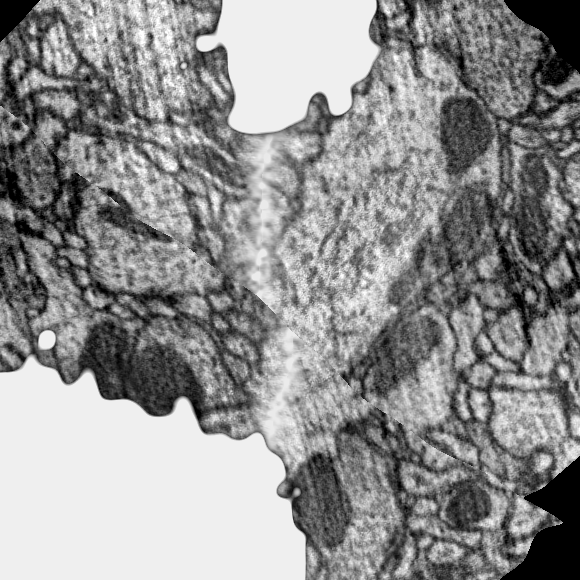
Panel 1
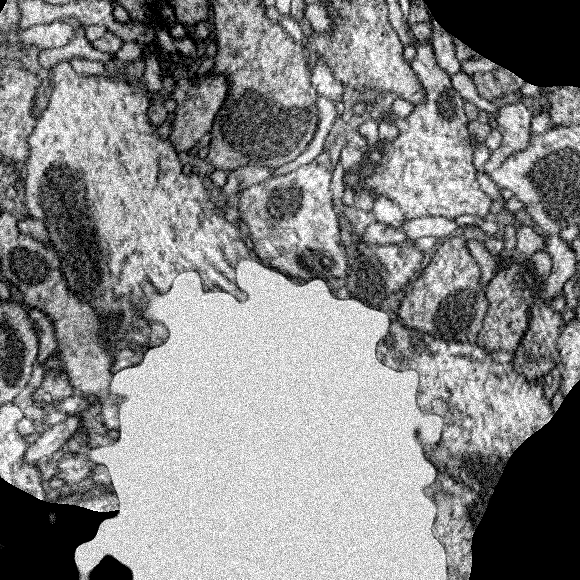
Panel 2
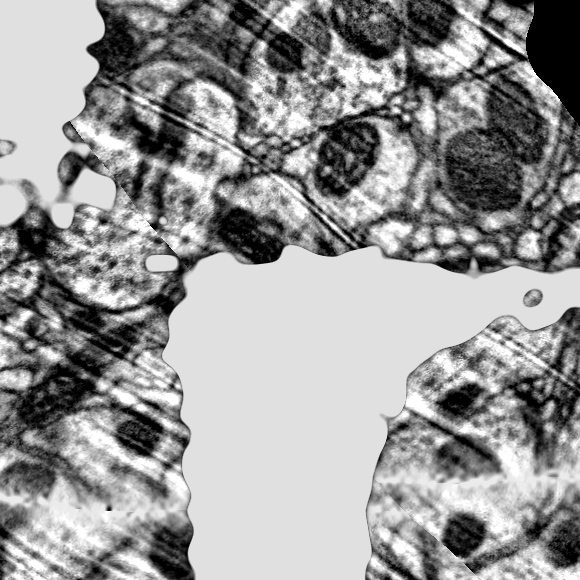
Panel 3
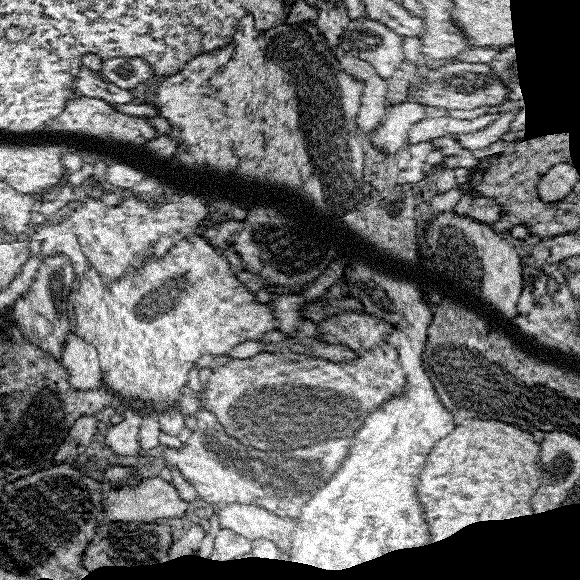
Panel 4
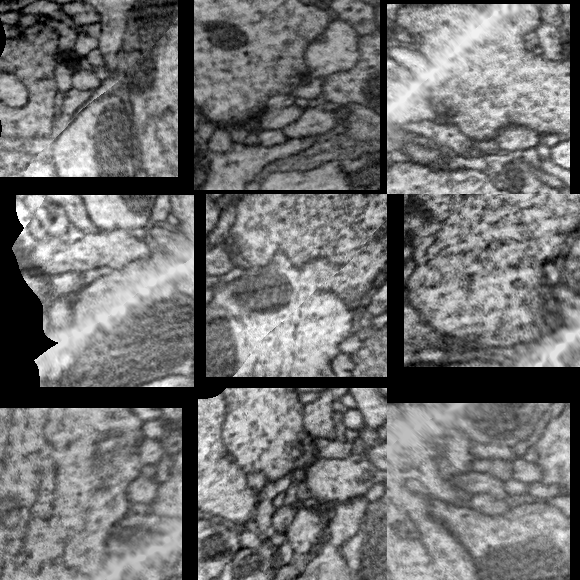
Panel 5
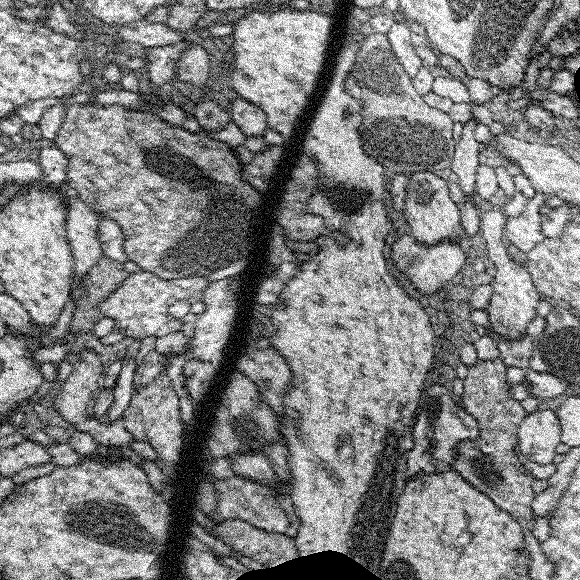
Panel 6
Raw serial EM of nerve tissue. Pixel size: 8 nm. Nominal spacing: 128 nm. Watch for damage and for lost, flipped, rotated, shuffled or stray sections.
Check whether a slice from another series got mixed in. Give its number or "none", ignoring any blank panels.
3

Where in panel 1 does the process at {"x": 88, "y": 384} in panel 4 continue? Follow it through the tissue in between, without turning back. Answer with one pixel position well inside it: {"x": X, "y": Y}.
{"x": 47, "y": 133}

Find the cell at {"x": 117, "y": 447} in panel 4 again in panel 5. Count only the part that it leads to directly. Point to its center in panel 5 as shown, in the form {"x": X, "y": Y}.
{"x": 314, "y": 123}

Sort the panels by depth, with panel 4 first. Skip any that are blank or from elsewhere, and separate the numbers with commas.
4, 5, 1, 2, 6

